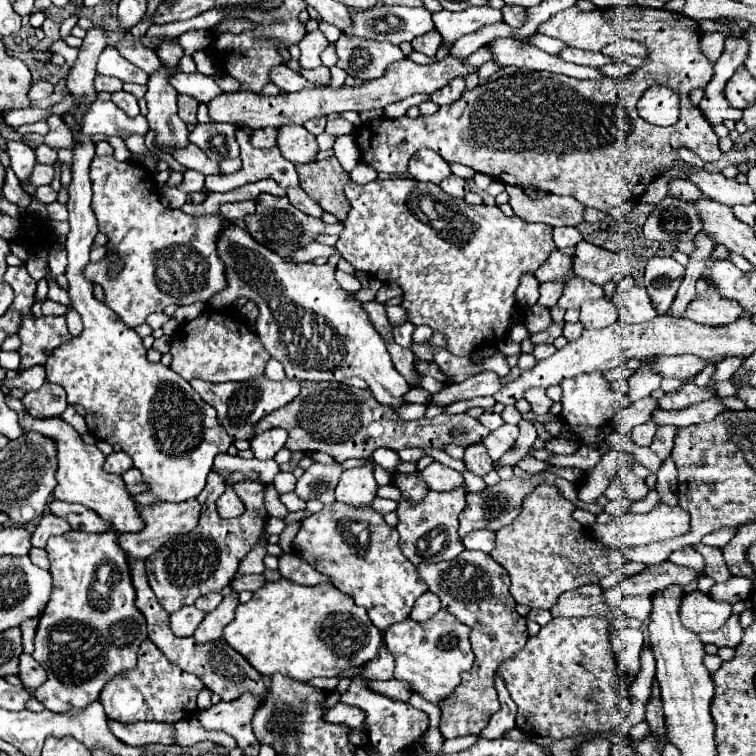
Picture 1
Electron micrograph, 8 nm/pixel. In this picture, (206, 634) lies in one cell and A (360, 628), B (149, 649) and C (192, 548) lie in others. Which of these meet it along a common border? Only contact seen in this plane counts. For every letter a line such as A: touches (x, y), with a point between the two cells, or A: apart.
A: touches (231, 621)
B: apart
C: touches (198, 625)

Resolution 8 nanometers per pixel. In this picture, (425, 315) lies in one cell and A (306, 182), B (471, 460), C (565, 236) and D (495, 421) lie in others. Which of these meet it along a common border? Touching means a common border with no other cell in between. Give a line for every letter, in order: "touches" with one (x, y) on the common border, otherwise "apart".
A: touches (347, 202)
B: apart
C: touches (553, 239)
D: apart

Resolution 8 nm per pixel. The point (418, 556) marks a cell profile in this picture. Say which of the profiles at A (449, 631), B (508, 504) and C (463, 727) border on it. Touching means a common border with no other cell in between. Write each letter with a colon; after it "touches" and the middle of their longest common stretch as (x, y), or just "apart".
A: apart
B: touches (458, 516)
C: touches (440, 561)

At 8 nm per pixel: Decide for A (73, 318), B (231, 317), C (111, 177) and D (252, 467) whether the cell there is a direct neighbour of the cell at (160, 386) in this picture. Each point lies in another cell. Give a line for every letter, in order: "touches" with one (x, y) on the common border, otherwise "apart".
A: touches (81, 320)
B: touches (178, 374)
C: touches (91, 194)
D: touches (214, 458)

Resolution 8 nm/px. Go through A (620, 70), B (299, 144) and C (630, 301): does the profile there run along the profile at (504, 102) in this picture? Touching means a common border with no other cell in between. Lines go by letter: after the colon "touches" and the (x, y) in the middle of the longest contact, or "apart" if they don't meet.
A: touches (619, 77)
B: apart
C: apart

